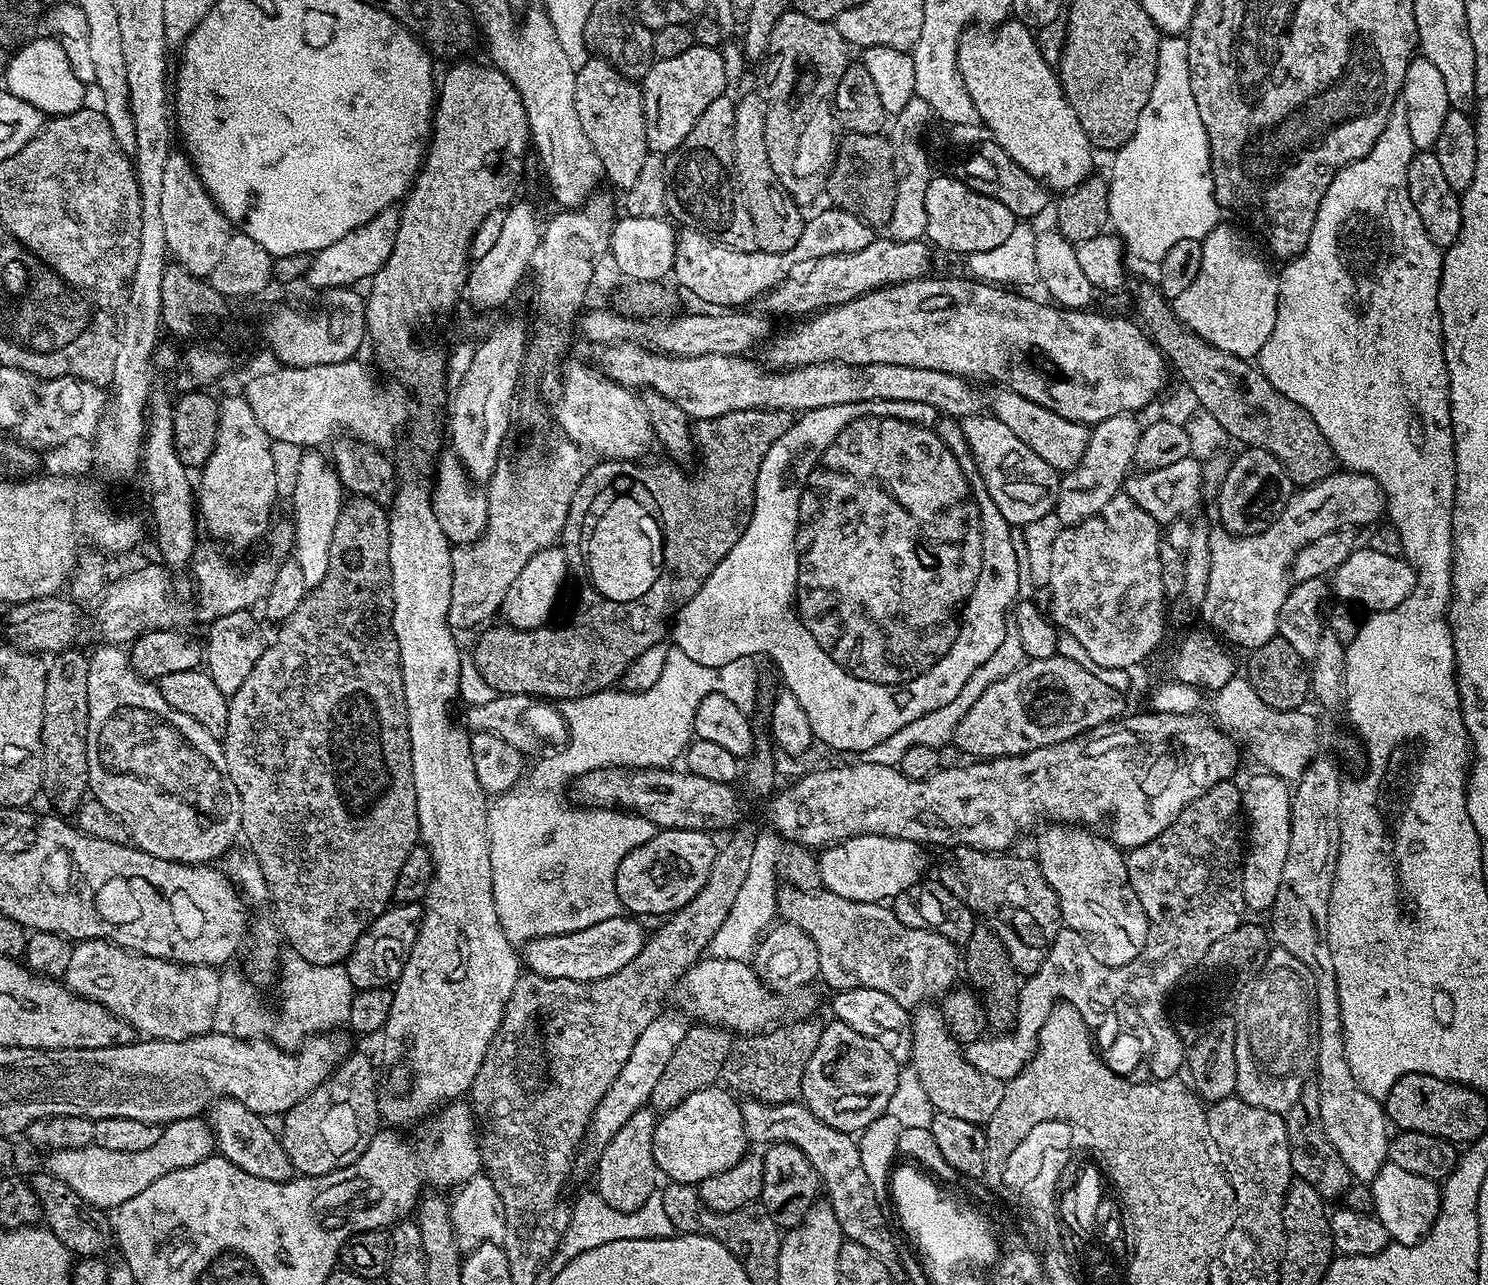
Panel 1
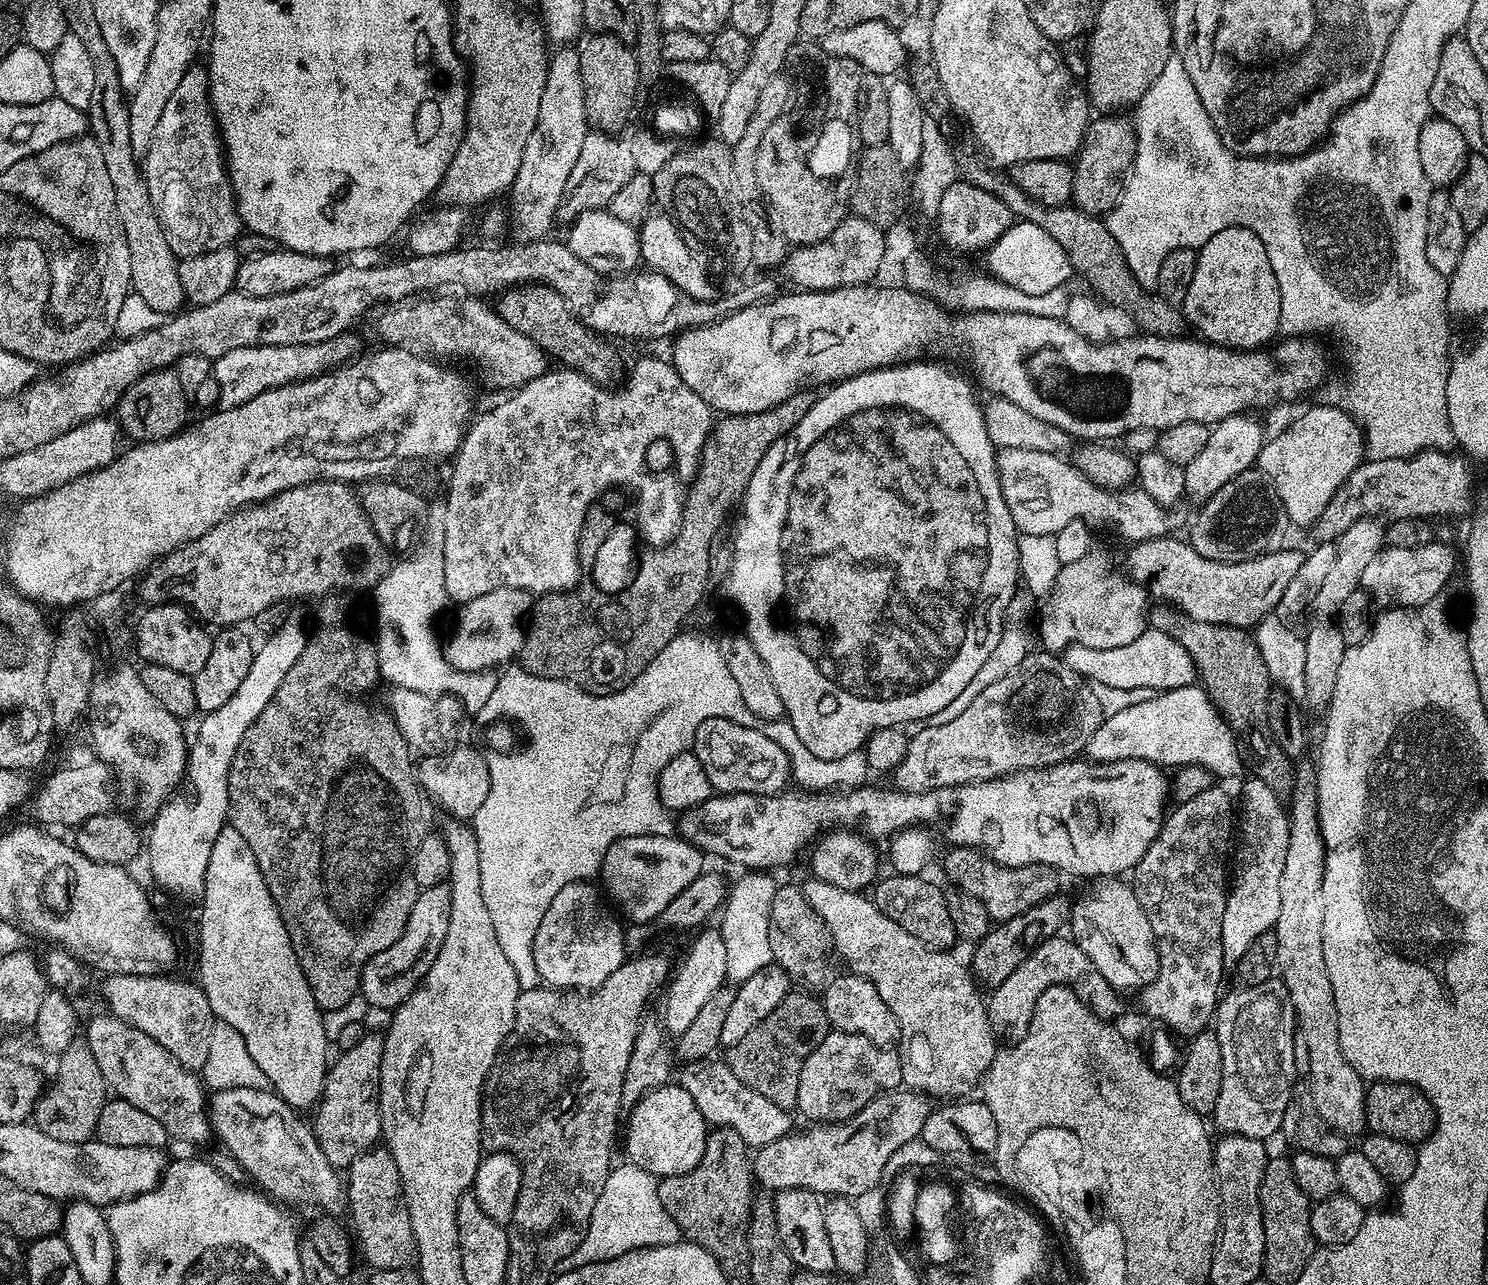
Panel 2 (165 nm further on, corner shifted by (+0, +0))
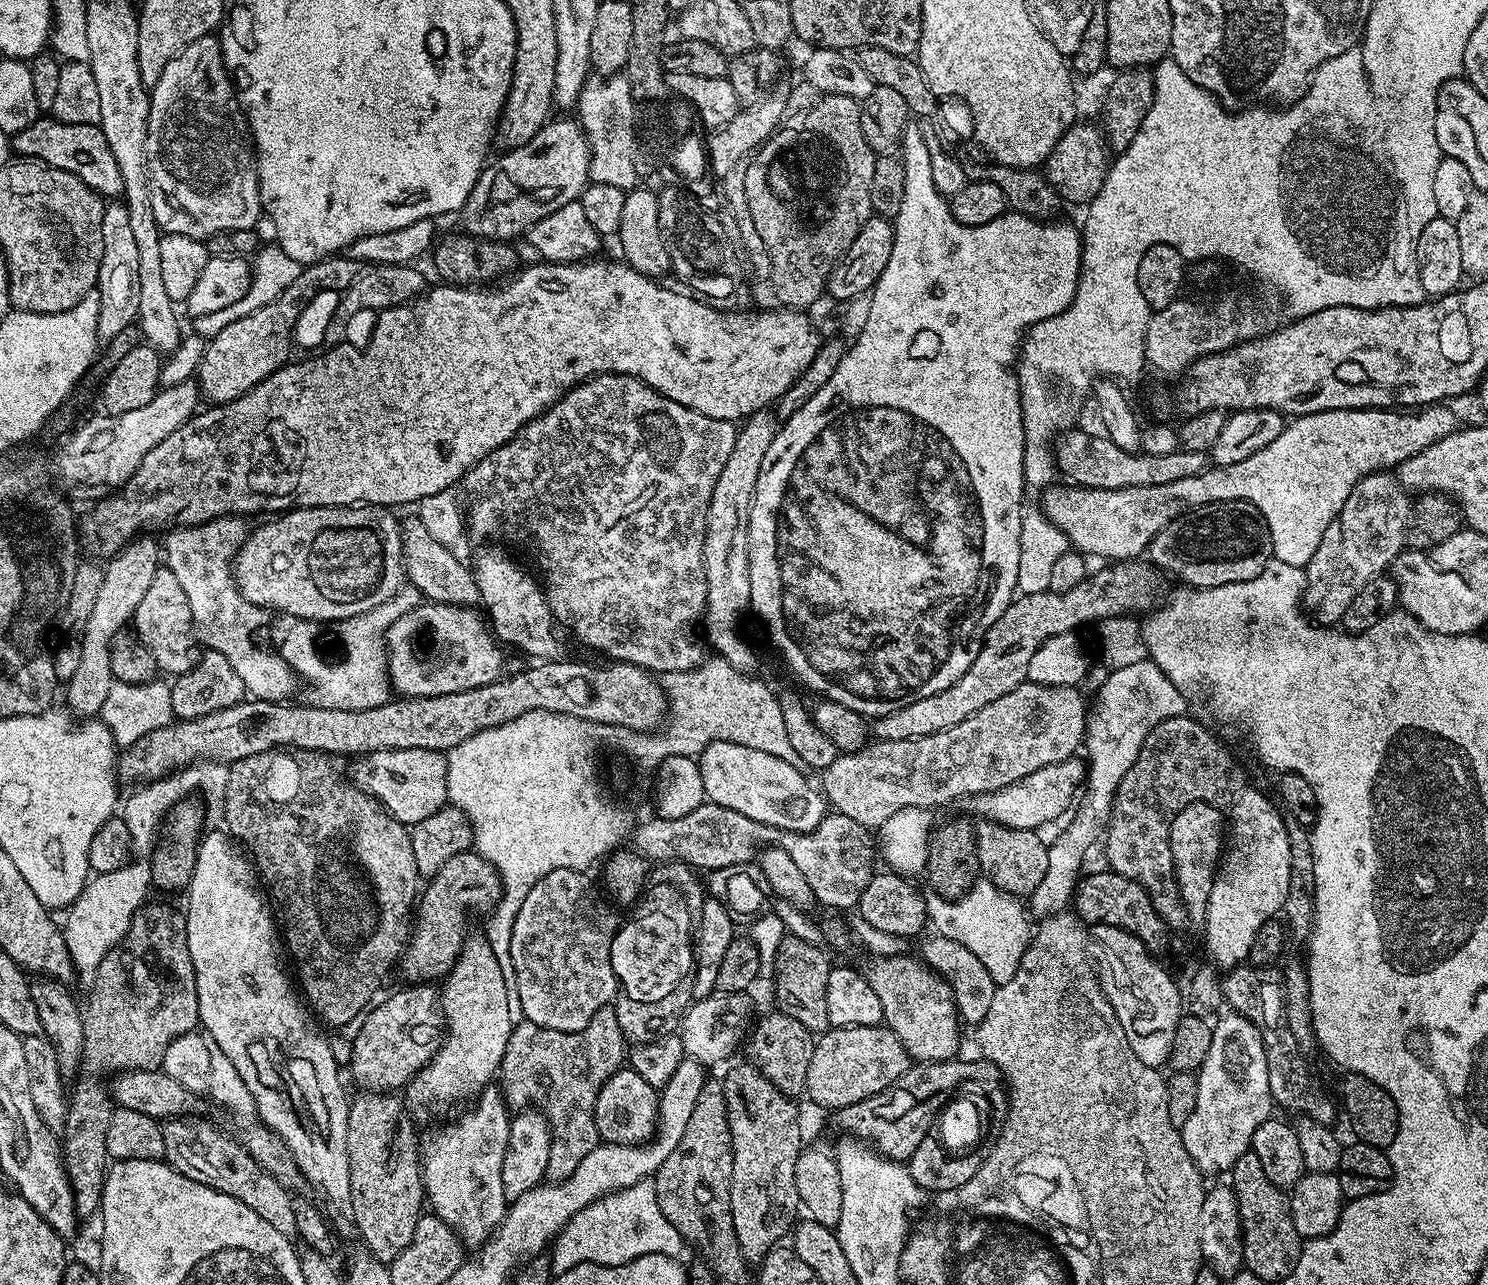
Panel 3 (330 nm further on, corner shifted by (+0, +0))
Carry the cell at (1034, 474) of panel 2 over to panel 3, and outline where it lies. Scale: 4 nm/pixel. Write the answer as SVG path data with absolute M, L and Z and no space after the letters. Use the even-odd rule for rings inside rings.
M1439 403L1419 410L1355 408L1297 416L1285 423L1282 434L1278 434L1270 446L1262 446L1262 450L1258 450L1258 454L1250 454L1250 458L1242 458L1233 464L1208 466L1197 476L1178 478L1178 482L1166 482L1166 486L1130 486L1122 490L1052 486L1043 493L1042 511L1049 522L1062 530L1075 551L1088 558L1105 556L1108 559L1105 561L1123 562L1139 557L1165 526L1187 512L1218 502L1245 500L1260 511L1270 530L1273 557L1286 562L1286 566L1305 569L1310 558L1314 558L1314 550L1318 550L1322 542L1322 534L1326 534L1326 526L1337 523L1346 498L1350 498L1350 490L1354 490L1363 476L1395 469L1406 458L1414 458L1414 454L1426 450L1426 446L1434 446L1451 432L1457 431L1456 416L1448 408L1451 407Z

